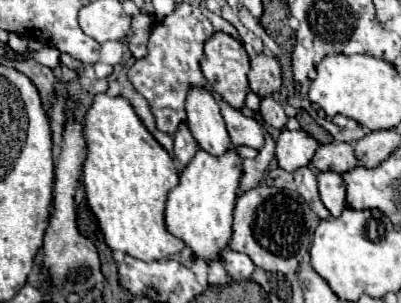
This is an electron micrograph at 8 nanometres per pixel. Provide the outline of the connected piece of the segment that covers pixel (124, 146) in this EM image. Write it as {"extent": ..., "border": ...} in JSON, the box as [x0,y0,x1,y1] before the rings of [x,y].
{"extent":[82,94,184,262],"border":[[[98,94],[84,118],[84,140],[88,142],[88,154],[82,166],[82,184],[86,190],[86,200],[92,214],[98,220],[98,226],[104,234],[104,242],[110,250],[120,250],[142,262],[164,260],[178,254],[184,248],[184,242],[166,232],[164,226],[164,204],[172,188],[178,186],[178,174],[174,170],[174,160],[166,150],[154,140],[154,136],[144,128],[136,116],[130,102],[122,96],[110,98]]]}

